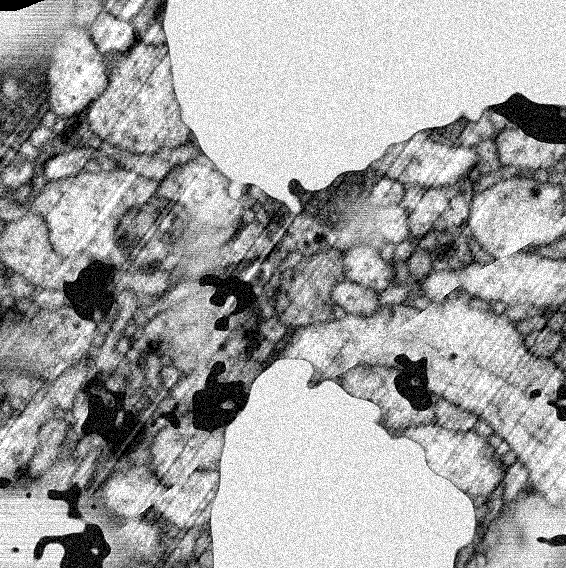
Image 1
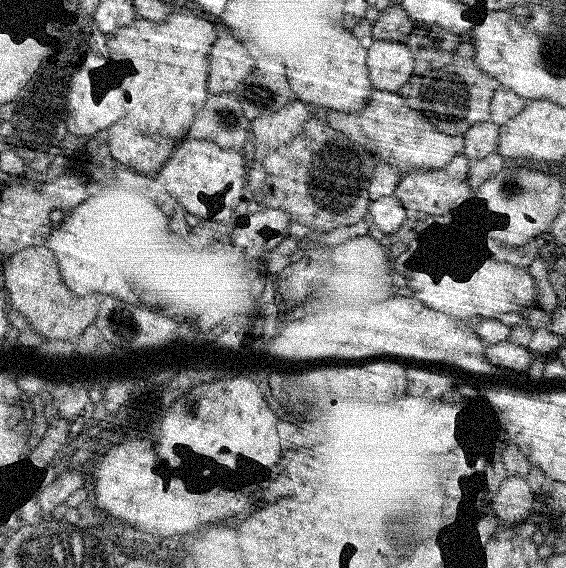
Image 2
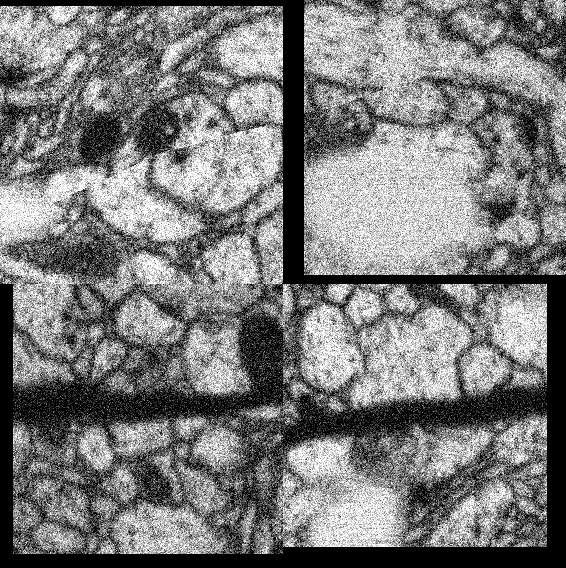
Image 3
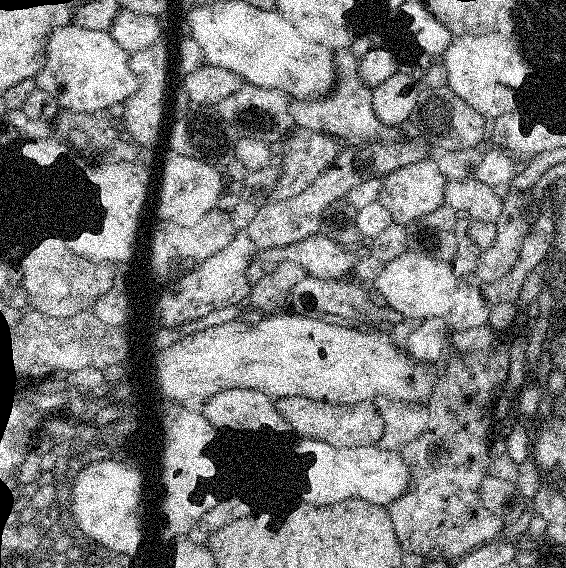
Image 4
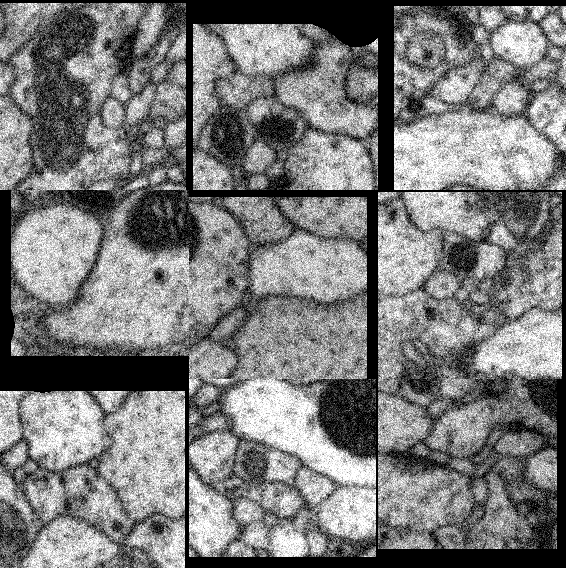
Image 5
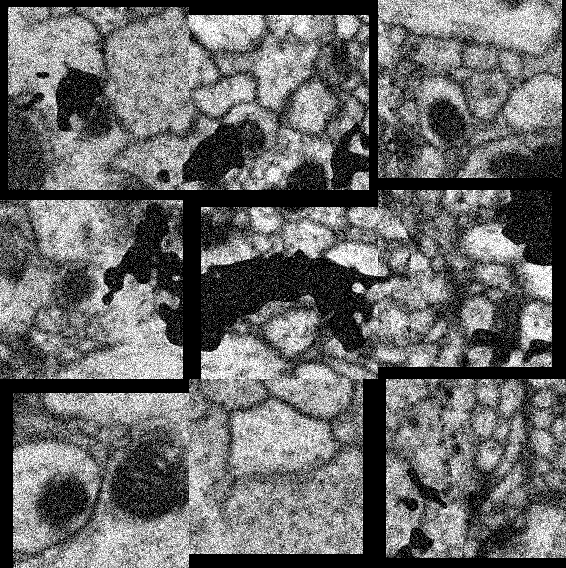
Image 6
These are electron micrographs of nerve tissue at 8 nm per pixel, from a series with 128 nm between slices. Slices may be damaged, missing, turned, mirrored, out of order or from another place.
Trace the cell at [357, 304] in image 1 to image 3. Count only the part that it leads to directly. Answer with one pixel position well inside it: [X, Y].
[55, 538]

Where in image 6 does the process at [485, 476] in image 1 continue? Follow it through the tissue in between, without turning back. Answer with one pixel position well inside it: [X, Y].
[269, 438]

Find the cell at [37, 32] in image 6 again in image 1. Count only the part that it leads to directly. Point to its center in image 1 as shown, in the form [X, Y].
[76, 76]

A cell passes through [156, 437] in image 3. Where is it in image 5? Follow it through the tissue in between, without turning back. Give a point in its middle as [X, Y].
[207, 526]

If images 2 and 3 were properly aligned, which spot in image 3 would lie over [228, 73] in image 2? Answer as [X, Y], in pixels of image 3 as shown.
[482, 386]

